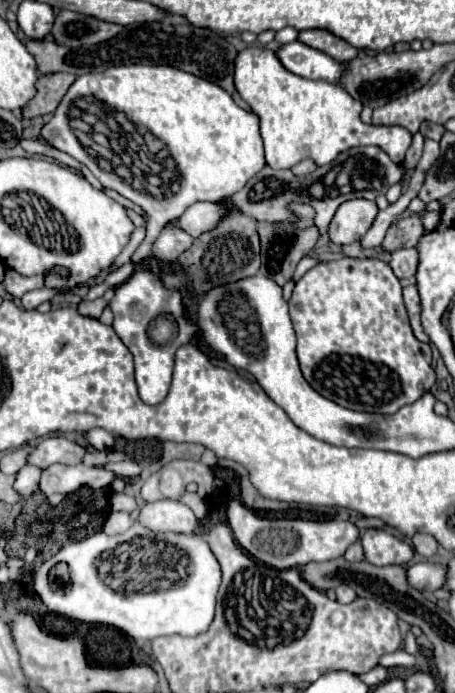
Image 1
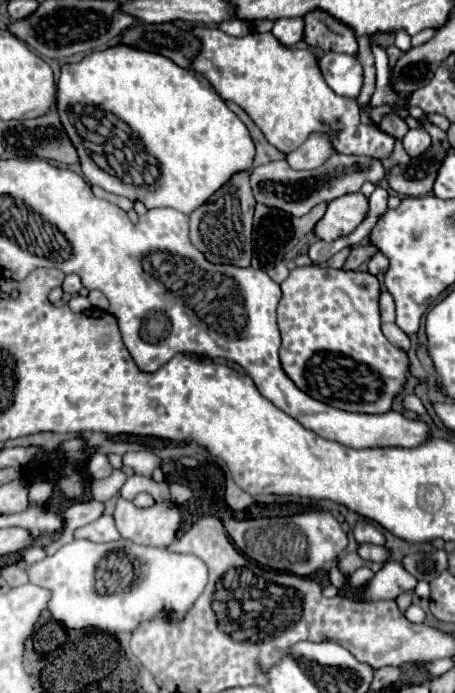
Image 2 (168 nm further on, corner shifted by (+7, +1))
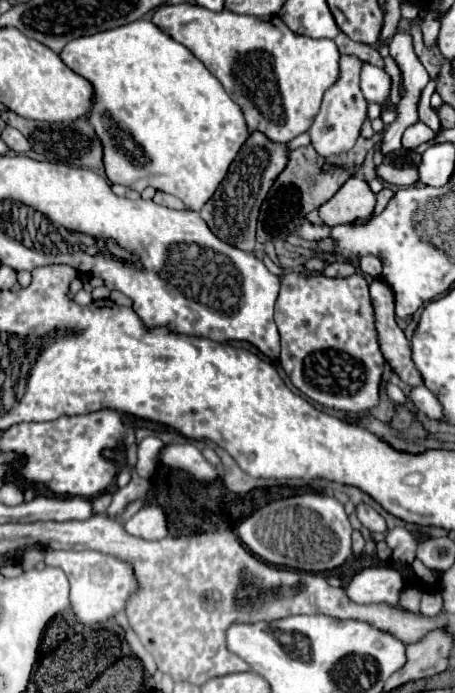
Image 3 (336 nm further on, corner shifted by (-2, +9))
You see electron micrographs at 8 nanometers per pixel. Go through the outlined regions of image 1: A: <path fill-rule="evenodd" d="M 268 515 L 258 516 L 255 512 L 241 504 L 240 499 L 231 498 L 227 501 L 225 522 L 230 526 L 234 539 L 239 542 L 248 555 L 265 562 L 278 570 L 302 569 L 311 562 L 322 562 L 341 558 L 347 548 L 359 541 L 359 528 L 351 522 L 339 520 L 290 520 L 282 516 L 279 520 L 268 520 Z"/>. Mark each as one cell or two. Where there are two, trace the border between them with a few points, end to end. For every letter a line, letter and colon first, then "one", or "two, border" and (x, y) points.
A: one

